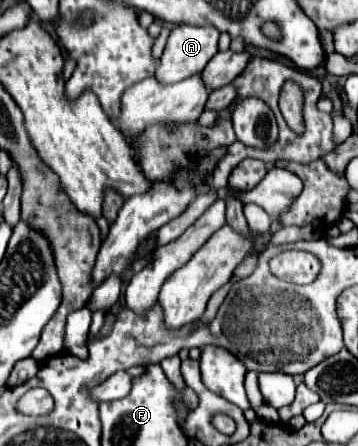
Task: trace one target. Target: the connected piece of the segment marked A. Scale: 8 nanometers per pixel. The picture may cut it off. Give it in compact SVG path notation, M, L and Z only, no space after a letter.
M173 26L163 56L157 64L155 78L159 78L161 84L175 84L187 76L201 74L207 62L217 54L217 40L219 30L215 26Z

